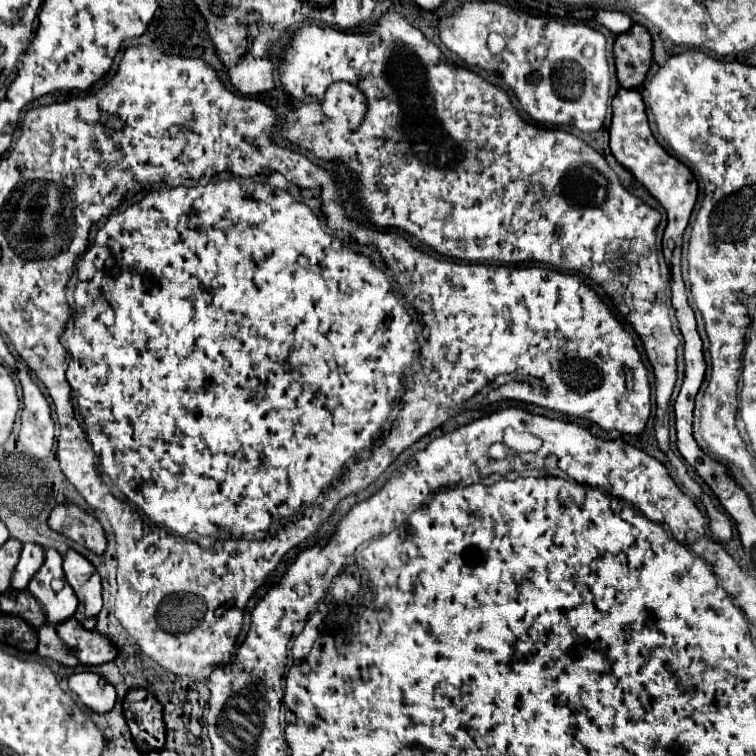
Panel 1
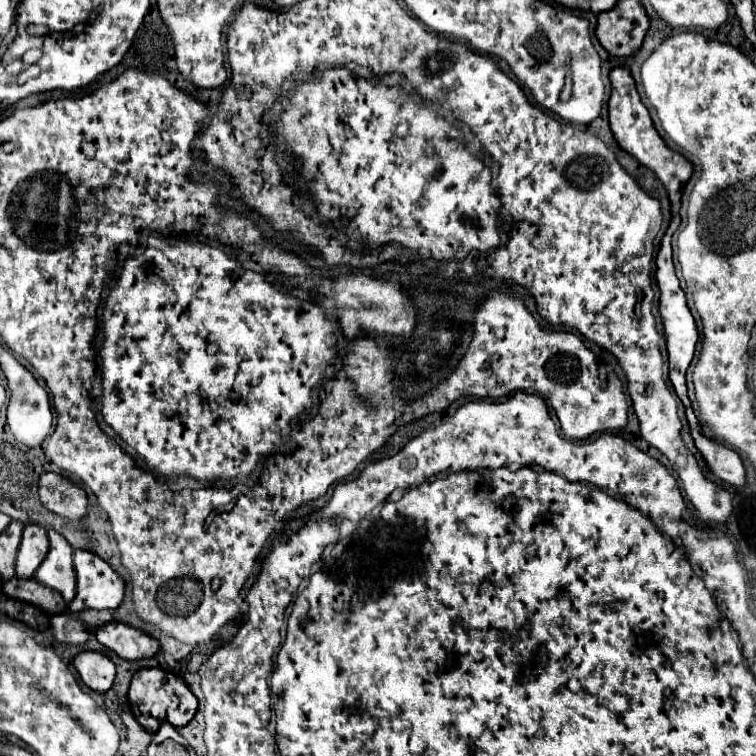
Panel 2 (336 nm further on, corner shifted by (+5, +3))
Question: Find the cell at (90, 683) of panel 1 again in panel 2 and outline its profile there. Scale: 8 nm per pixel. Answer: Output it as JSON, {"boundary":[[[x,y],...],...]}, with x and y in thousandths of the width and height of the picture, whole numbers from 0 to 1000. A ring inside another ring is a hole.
{"boundary":[[[108,862],[98,870],[98,884],[103,886],[103,894],[108,897],[108,902],[124,913],[124,915],[143,915],[151,905],[151,894],[153,894],[153,881],[151,876],[132,865],[132,862]]]}

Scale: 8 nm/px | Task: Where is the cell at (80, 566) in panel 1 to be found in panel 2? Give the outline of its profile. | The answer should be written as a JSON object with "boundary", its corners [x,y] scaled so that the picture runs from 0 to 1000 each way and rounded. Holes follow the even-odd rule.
{"boundary":[[[98,728],[101,788],[90,807],[103,812],[108,807],[151,807],[164,788],[164,767],[127,733]]]}

